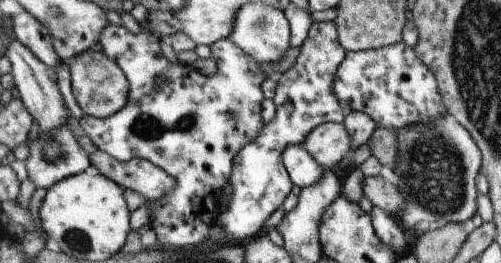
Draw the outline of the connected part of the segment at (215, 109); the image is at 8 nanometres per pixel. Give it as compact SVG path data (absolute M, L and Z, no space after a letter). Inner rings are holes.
M110 24L103 30L101 40L99 41L104 51L109 57L116 59L116 62L120 63L120 66L127 74L129 81L131 82L131 98L128 104L114 117L108 117L101 119L91 115L83 115L79 120L81 128L84 133L89 136L94 144L103 151L108 150L110 154L120 154L121 157L126 159L140 157L148 159L150 162L156 163L159 167L166 170L168 174L171 174L174 178L177 178L177 188L164 198L157 199L156 201L146 200L146 204L151 204L154 207L152 217L150 218L150 225L158 232L157 236L160 236L160 240L164 244L172 244L172 246L190 246L190 244L198 244L202 242L204 238L211 239L212 227L216 224L218 218L221 216L220 212L220 200L226 184L231 182L231 176L235 168L235 158L239 156L241 151L245 149L251 142L254 142L259 136L261 131L264 130L265 122L262 122L262 102L264 102L265 92L263 86L268 80L269 76L265 73L262 63L259 63L250 53L247 53L241 46L238 46L230 37L220 38L218 42L210 44L209 49L211 52L211 58L216 62L216 74L203 75L198 70L195 70L191 65L173 65L166 58L163 53L161 40L156 35L150 35L148 32L141 32L139 35L134 35L130 30L125 27L119 27ZM162 79L163 84L160 88L157 87L157 80Z

